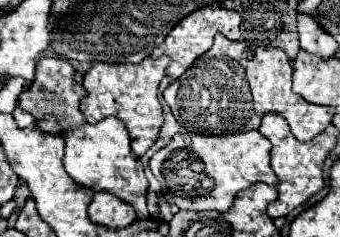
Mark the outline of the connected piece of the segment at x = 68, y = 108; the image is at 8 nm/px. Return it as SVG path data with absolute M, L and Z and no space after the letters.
M42 56L40 62L36 64L34 82L30 84L28 90L24 90L18 96L18 104L36 118L36 126L44 134L64 136L68 130L80 128L86 124L86 120L82 118L82 112L78 110L80 98L86 92L84 92L84 86L74 80L74 74L76 74L76 70L70 64L70 60L60 58L60 56Z

